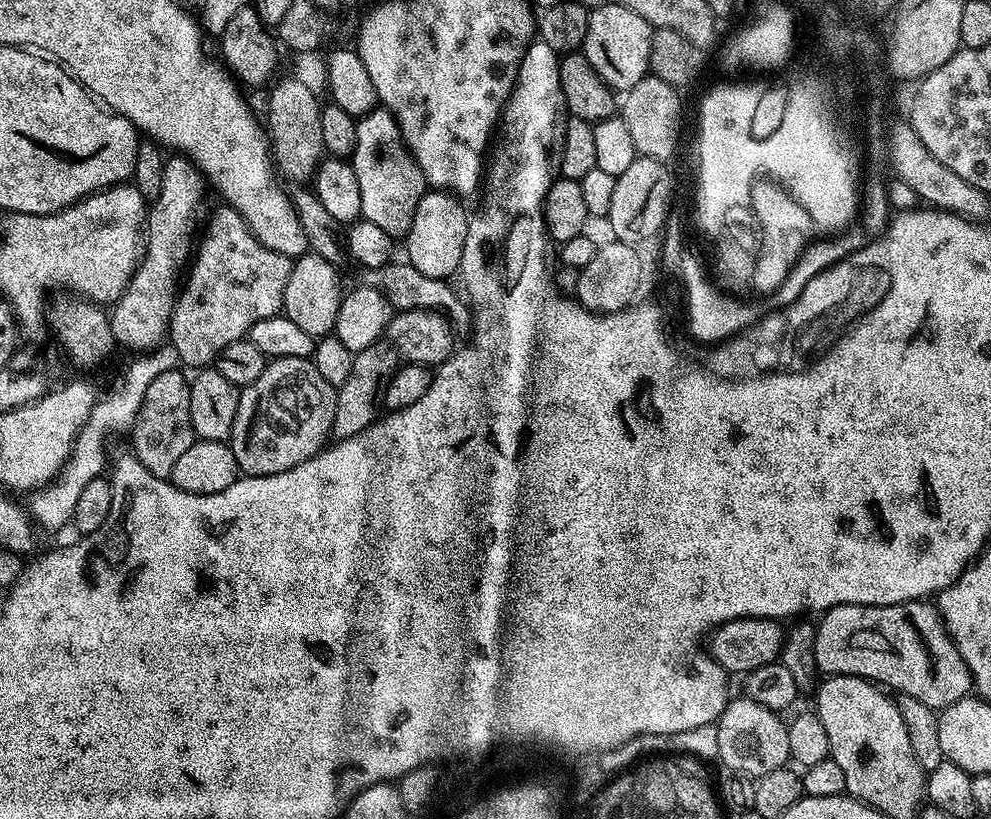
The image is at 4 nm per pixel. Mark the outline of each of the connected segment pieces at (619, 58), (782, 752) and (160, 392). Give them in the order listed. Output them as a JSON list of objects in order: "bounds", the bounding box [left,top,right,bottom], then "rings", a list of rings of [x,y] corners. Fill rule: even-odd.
[{"bounds":[582,2,652,94],"rings":[[[614,2],[593,7],[588,17],[590,26],[586,26],[586,42],[582,49],[585,58],[609,88],[627,94],[631,88],[638,86],[638,82],[642,82],[644,76],[649,75],[652,66],[652,25],[642,18],[642,14]]]},{"bounds":[716,698,790,778],"rings":[[[747,698],[729,699],[724,713],[716,721],[718,760],[730,772],[741,772],[753,778],[770,774],[770,770],[785,767],[790,760],[788,725],[766,706]]]},{"bounds":[130,369,198,480],"rings":[[[175,369],[163,372],[158,378],[154,378],[154,382],[150,382],[149,388],[146,389],[146,394],[142,398],[142,406],[130,429],[130,435],[132,435],[131,451],[138,458],[138,462],[142,462],[142,466],[146,466],[146,470],[150,470],[150,474],[154,474],[154,478],[159,480],[168,480],[171,477],[174,465],[178,463],[178,458],[182,458],[182,454],[186,454],[186,450],[190,450],[190,446],[198,438],[190,422],[189,383],[189,377],[187,375],[184,377],[180,370]]]}]

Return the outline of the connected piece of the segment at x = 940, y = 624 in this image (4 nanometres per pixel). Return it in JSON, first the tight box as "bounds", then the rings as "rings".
{"bounds":[816,598,973,710],"rings":[[[921,598],[918,600],[907,600],[901,604],[839,604],[827,609],[819,617],[816,624],[817,669],[828,676],[861,676],[864,680],[870,680],[873,684],[883,686],[885,689],[893,690],[892,688],[897,688],[897,693],[909,696],[910,698],[918,698],[918,702],[922,702],[934,710],[943,710],[950,707],[954,702],[965,699],[973,691],[972,675],[962,658],[962,654],[958,654],[958,646],[952,641],[950,634],[946,630],[944,619],[940,617],[939,607],[935,603],[928,603],[932,602]]]}

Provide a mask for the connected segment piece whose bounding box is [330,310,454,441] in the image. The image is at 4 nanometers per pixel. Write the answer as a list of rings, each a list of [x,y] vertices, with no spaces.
[[[397,311],[376,341],[366,346],[366,350],[355,353],[350,378],[342,382],[336,394],[331,439],[345,440],[371,426],[373,420],[377,419],[376,407],[378,409],[381,407],[384,387],[400,368],[408,364],[425,366],[443,364],[454,351],[452,331],[454,330],[449,321],[437,312]]]

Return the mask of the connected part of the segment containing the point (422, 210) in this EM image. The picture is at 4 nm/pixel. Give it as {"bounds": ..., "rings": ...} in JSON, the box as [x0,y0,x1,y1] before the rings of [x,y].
{"bounds":[406,190,470,280],"rings":[[[428,190],[418,202],[418,210],[414,210],[412,229],[408,231],[406,237],[408,243],[406,260],[418,270],[422,270],[426,278],[448,280],[460,271],[470,216],[467,211],[464,213],[464,208],[459,202],[461,203],[447,190]]]}

